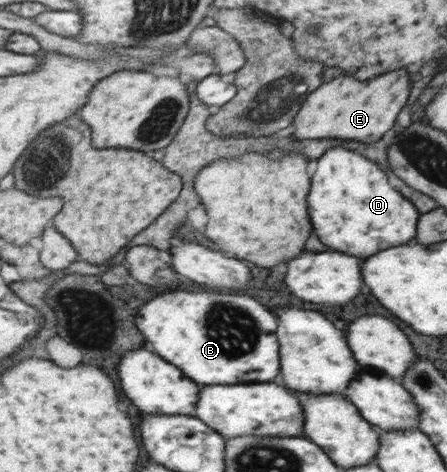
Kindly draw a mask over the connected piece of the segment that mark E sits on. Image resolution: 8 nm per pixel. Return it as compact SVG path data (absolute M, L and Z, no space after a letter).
M405 68L387 72L373 79L362 81L356 76L342 74L332 81L322 84L312 94L304 100L298 110L293 125L296 126L292 137L295 140L306 140L307 138L340 138L342 140L357 140L358 142L376 142L388 132L406 104L406 98L410 96L410 80L408 80L408 71Z

